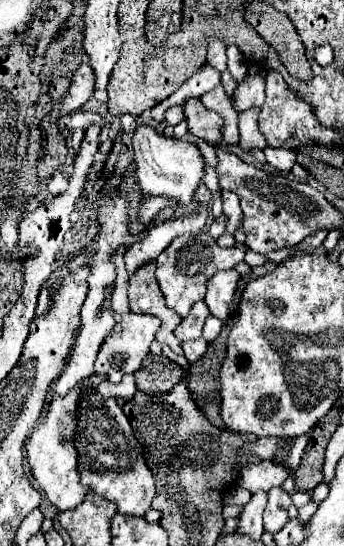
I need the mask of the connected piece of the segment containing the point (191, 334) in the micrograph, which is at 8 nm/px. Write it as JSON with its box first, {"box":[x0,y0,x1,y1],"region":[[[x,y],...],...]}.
{"box":[175,301,209,341],"region":[[[203,301],[195,303],[191,313],[175,327],[175,337],[179,341],[189,341],[189,339],[199,339],[201,337],[201,331],[203,331],[203,323],[205,319],[209,317],[209,309]]]}

